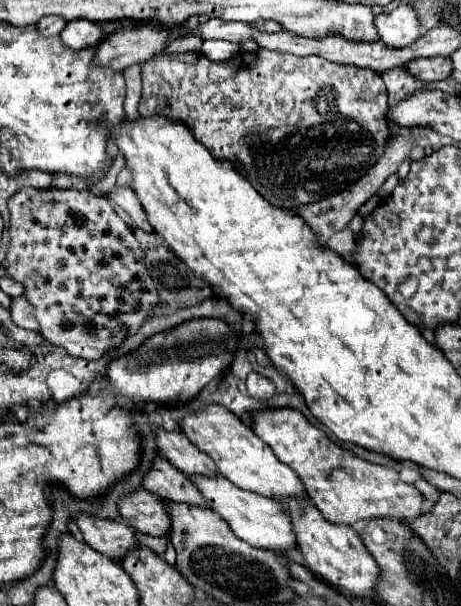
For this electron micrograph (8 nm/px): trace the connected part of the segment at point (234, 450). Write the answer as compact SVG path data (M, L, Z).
M210 405L204 411L190 415L182 421L182 431L196 447L202 447L206 455L210 455L222 477L238 485L240 489L260 493L272 499L306 499L308 493L304 483L298 479L288 465L278 461L274 451L236 415L226 411L222 405Z

